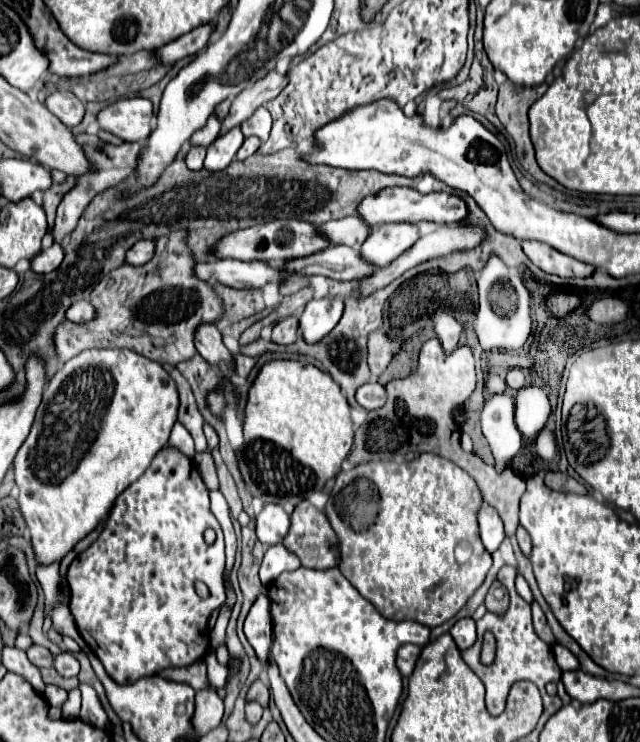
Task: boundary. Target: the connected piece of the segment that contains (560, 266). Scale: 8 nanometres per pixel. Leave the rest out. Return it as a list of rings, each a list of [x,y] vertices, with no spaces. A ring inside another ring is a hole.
[[[523,241],[523,251],[525,255],[545,273],[553,273],[565,279],[575,279],[575,277],[591,277],[595,273],[593,265],[587,265],[583,261],[577,261],[575,257],[569,257],[565,253],[555,251],[553,247],[537,241]]]

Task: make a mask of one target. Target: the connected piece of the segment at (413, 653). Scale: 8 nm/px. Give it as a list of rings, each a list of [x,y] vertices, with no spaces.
[[[401,645],[399,647],[399,651],[397,651],[397,667],[399,667],[403,677],[411,675],[419,653],[421,653],[421,647],[417,647],[417,645]]]

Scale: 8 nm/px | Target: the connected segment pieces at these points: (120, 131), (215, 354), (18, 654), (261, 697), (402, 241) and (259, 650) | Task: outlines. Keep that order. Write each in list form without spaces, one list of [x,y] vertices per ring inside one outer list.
[[[127,97],[107,105],[97,115],[99,129],[109,131],[123,141],[139,141],[143,143],[151,131],[153,105],[143,97]]]
[[[205,325],[197,329],[197,337],[195,337],[195,347],[199,351],[199,355],[213,367],[219,369],[219,363],[225,361],[229,373],[235,373],[235,359],[229,353],[229,349],[225,347],[221,333],[215,325]]]
[[[3,647],[1,663],[3,663],[3,667],[7,667],[7,671],[25,677],[25,679],[35,687],[35,691],[43,691],[45,683],[41,681],[41,673],[39,673],[39,669],[27,659],[25,651],[21,651],[21,649],[17,649],[17,647]]]
[[[257,679],[247,691],[247,701],[257,701],[263,709],[267,709],[267,705],[269,705],[269,689],[267,689],[267,685]]]
[[[381,223],[361,245],[361,259],[371,267],[385,267],[419,239],[419,229],[409,223]]]
[[[259,595],[253,603],[247,619],[245,619],[245,635],[251,647],[255,649],[259,661],[263,665],[271,659],[271,623],[269,623],[269,599],[265,595]]]

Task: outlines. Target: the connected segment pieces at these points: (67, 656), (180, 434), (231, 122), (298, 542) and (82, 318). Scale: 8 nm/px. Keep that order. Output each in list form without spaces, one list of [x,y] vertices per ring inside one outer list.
[[[67,651],[55,655],[53,667],[61,677],[75,677],[79,673],[79,661],[73,657],[73,653],[67,653]]]
[[[177,421],[173,425],[173,431],[171,431],[171,439],[169,439],[171,445],[177,445],[179,451],[185,451],[185,455],[189,455],[193,459],[195,455],[195,445],[193,445],[193,437],[191,433],[185,429],[185,425],[181,421]]]
[[[267,73],[263,79],[259,79],[257,83],[253,83],[251,87],[243,89],[231,103],[231,111],[229,115],[223,119],[223,125],[221,125],[221,133],[219,135],[225,135],[229,133],[233,127],[241,125],[243,121],[247,121],[253,111],[261,105],[265,105],[267,101],[271,101],[279,91],[281,87],[285,85],[285,75],[277,75],[277,73]]]
[[[301,501],[291,515],[291,529],[283,545],[299,559],[309,559],[311,569],[331,569],[341,565],[337,535],[325,515],[309,501]]]
[[[89,301],[73,303],[73,307],[69,307],[69,311],[67,311],[67,319],[73,323],[87,323],[93,317],[95,317],[95,307]]]

